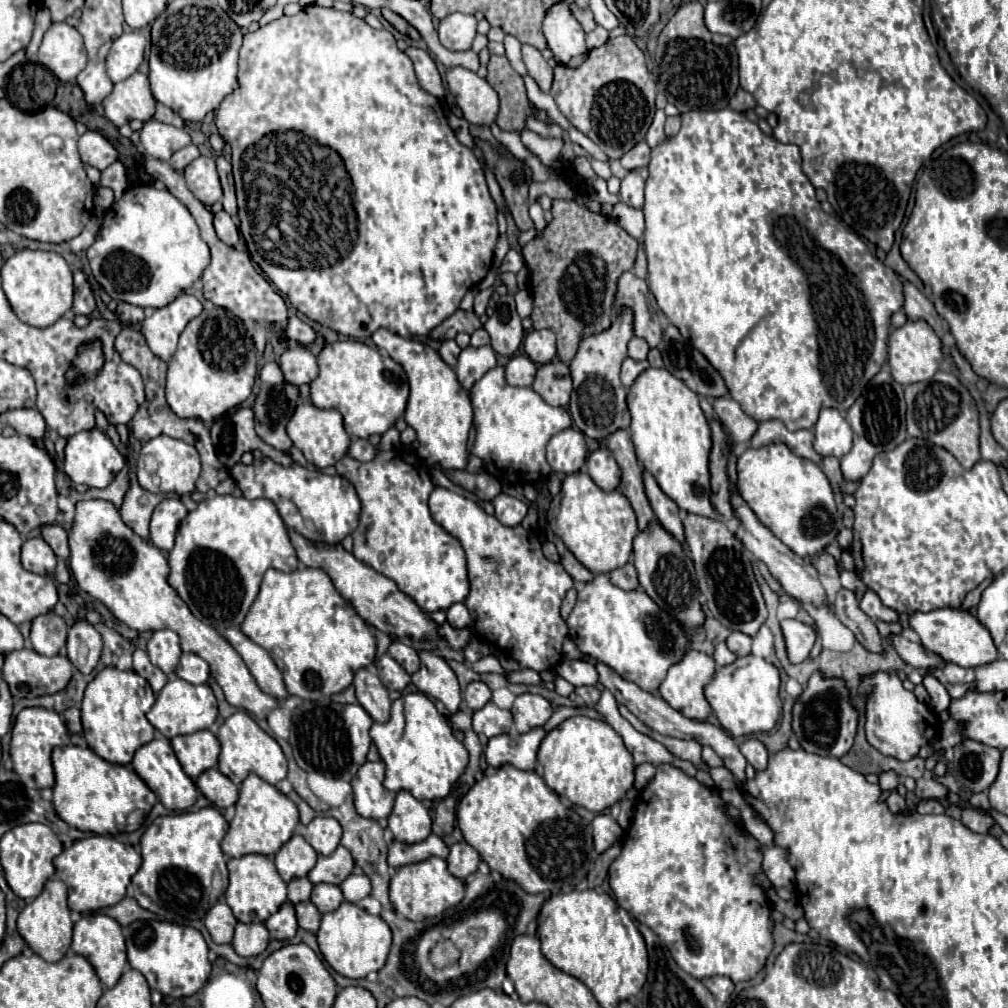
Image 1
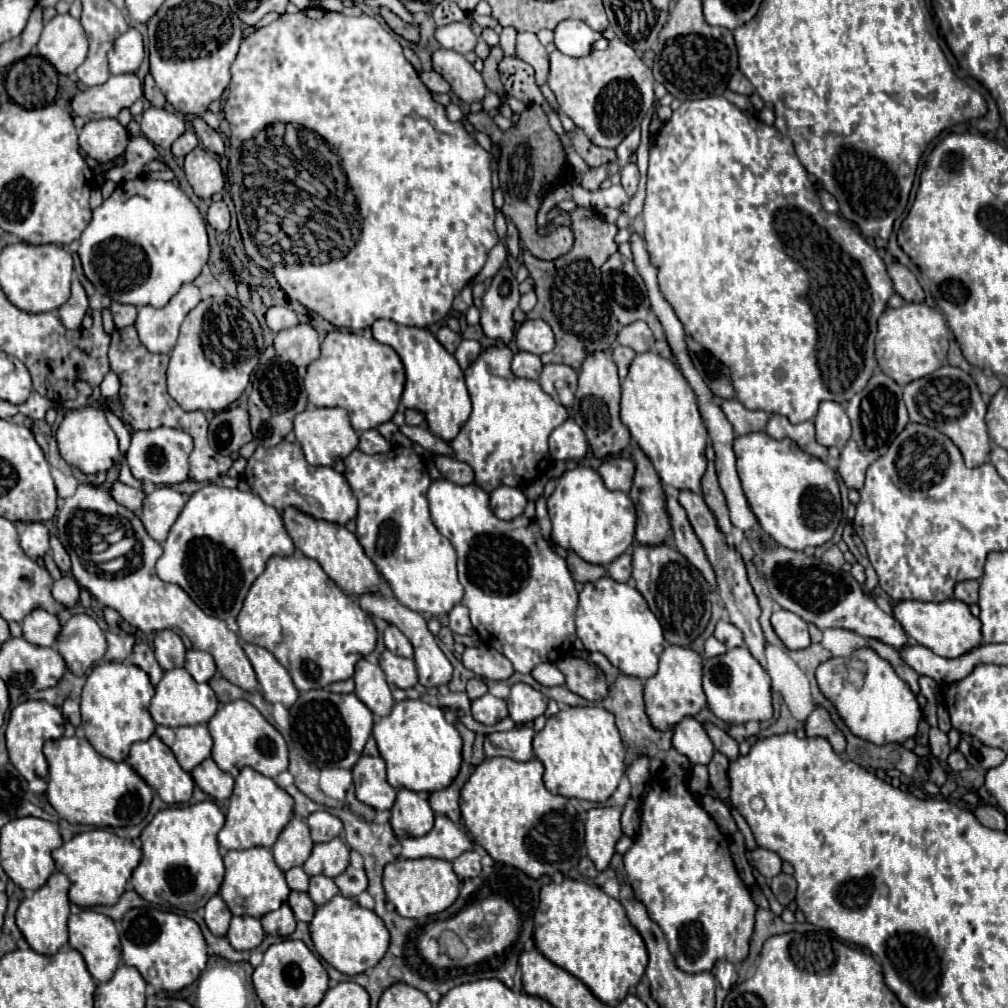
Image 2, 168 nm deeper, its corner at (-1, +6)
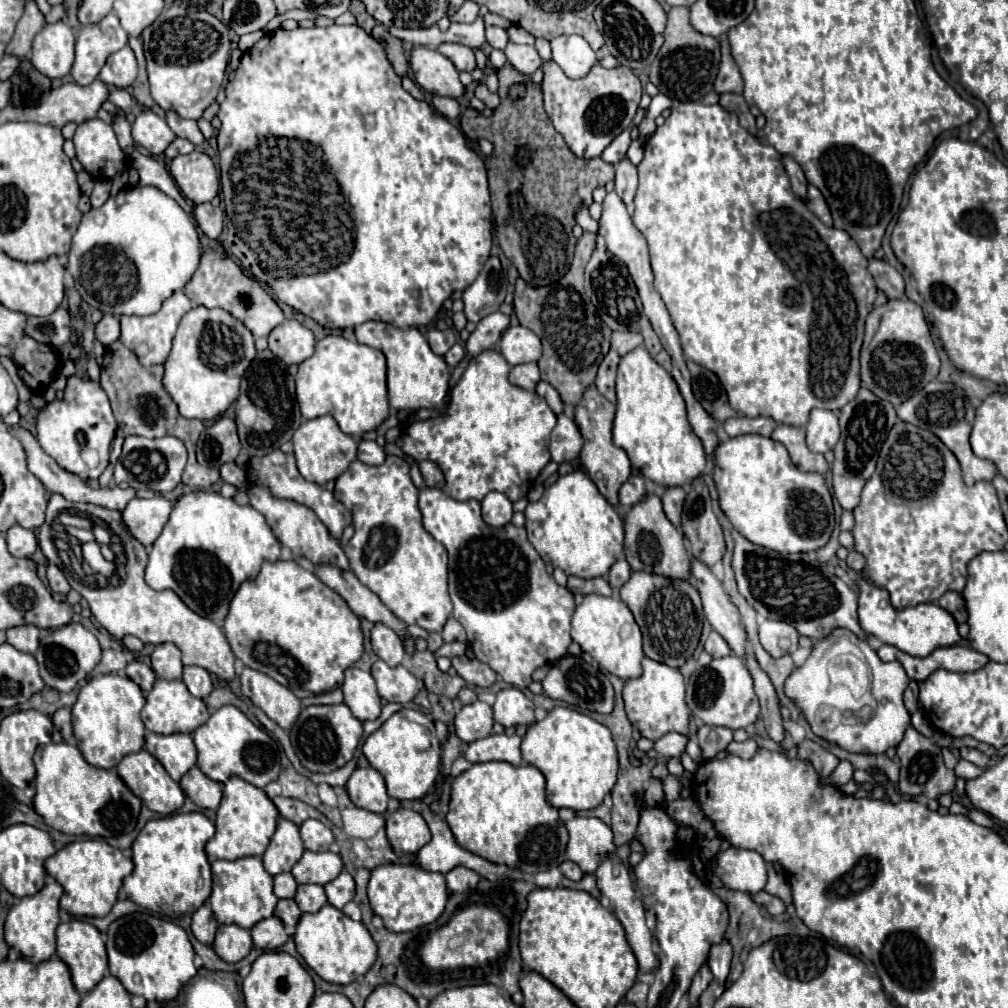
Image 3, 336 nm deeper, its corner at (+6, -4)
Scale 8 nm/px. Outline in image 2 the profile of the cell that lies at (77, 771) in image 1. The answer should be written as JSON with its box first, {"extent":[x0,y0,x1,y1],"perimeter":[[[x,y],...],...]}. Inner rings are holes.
{"extent":[44,738,152,828],"perimeter":[[[58,738],[48,740],[44,744],[44,756],[48,760],[50,772],[48,772],[48,790],[46,798],[52,804],[52,808],[58,812],[60,818],[72,822],[72,824],[88,824],[98,828],[116,828],[116,826],[134,826],[144,820],[148,814],[148,806],[152,802],[152,790],[150,786],[126,764],[126,762],[114,762],[104,756],[100,756],[92,744],[86,738]]]}

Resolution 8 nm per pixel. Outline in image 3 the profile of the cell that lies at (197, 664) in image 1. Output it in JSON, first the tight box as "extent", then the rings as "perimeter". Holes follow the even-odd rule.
{"extent":[183,666,213,700],"perimeter":[[[185,666],[183,668],[183,682],[189,688],[189,692],[201,700],[205,700],[213,690],[211,674],[201,666]]]}

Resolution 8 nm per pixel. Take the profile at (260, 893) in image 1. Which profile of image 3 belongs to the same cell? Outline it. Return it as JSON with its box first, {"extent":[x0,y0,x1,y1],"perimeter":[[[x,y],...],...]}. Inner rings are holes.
{"extent":[209,856,277,928],"perimeter":[[[247,856],[239,860],[215,860],[213,870],[213,892],[209,898],[211,910],[219,924],[237,924],[241,928],[253,928],[259,920],[271,918],[277,896],[273,892],[273,876],[263,868],[259,856]]]}

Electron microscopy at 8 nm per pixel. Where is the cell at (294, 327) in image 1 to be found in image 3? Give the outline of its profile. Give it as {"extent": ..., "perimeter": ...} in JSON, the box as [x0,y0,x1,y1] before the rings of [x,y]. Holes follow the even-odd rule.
{"extent":[185,248,285,338],"perimeter":[[[211,248],[203,250],[201,264],[199,264],[197,272],[193,274],[191,282],[185,286],[185,294],[189,296],[189,300],[195,306],[203,304],[207,308],[227,310],[237,320],[241,320],[253,332],[255,338],[269,336],[269,332],[285,320],[285,316],[283,316],[281,308],[275,304],[275,300],[253,278],[243,274],[243,270],[231,258],[223,258],[221,254],[213,252]]]}

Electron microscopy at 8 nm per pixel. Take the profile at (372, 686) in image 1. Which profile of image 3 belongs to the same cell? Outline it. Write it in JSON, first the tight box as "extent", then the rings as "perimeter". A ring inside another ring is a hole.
{"extent":[341,668,381,722],"perimeter":[[[359,668],[345,670],[345,682],[341,686],[345,694],[345,704],[351,708],[353,716],[361,722],[377,720],[381,714],[381,698],[375,688],[375,680],[369,672]]]}

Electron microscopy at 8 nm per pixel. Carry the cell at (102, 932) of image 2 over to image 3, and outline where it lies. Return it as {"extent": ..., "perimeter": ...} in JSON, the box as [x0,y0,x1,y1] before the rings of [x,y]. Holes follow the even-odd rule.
{"extent":[57,920,107,994],"perimeter":[[[71,920],[67,924],[59,924],[59,928],[57,928],[57,956],[69,966],[73,984],[81,994],[95,988],[95,984],[99,984],[99,980],[107,972],[105,942],[101,940],[99,930],[85,920]]]}

